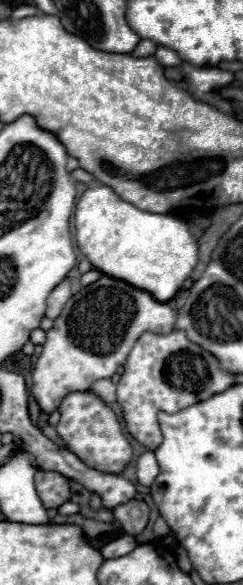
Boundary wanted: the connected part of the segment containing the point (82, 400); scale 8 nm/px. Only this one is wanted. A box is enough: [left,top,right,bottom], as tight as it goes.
[56,391,132,473]

